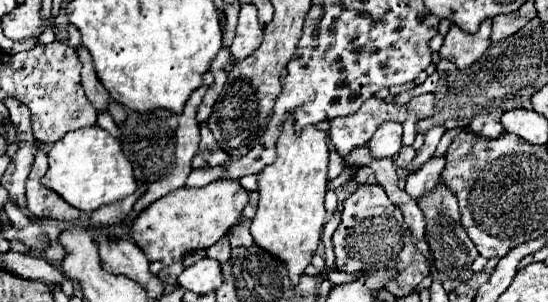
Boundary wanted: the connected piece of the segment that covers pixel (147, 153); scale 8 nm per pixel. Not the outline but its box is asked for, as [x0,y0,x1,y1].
[118,85,208,218]

